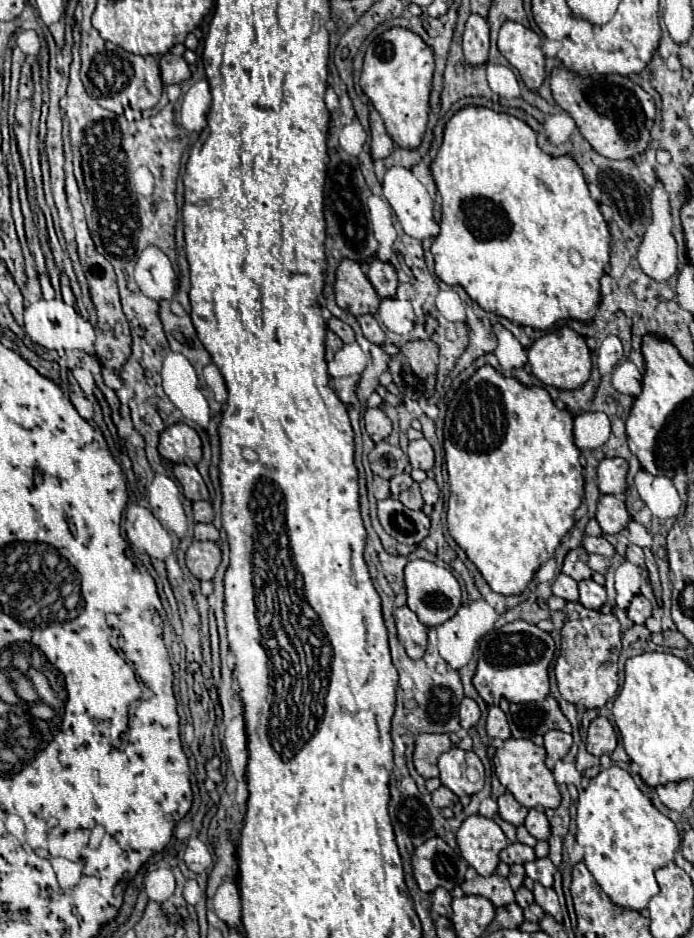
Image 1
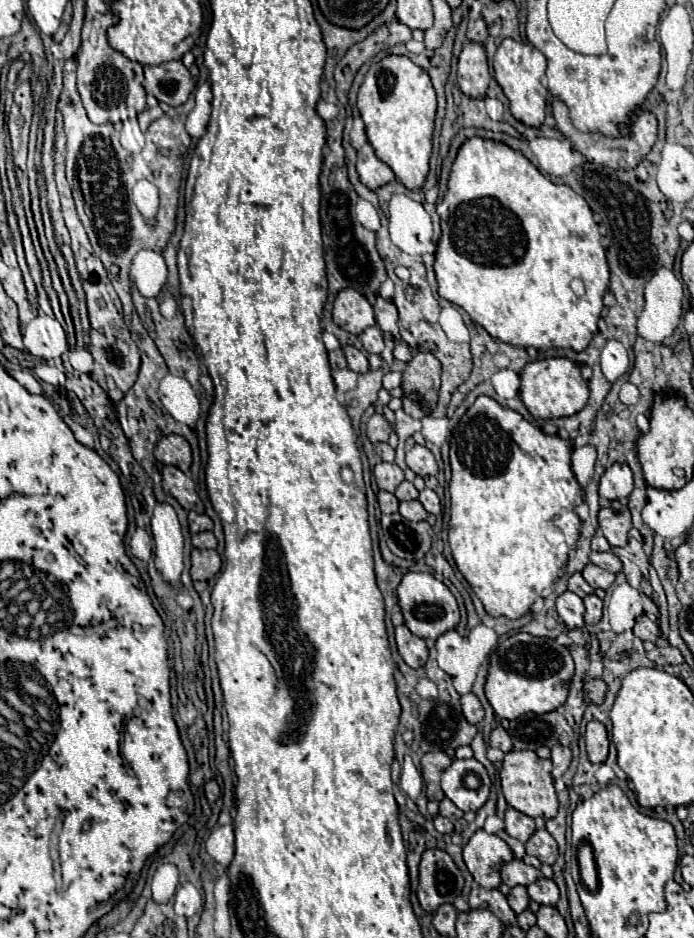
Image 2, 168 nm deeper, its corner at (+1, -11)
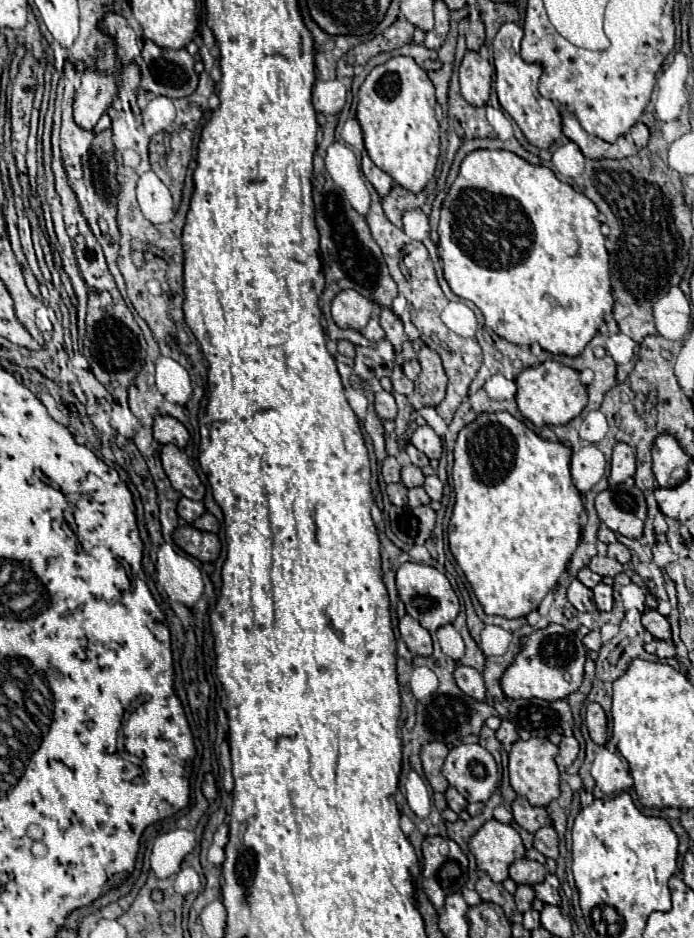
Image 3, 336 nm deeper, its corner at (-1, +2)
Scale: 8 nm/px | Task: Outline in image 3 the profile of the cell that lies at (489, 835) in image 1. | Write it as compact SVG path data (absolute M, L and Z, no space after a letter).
M496 819L486 821L474 833L468 849L476 857L478 869L486 871L496 883L502 883L508 877L508 865L526 853L516 829Z

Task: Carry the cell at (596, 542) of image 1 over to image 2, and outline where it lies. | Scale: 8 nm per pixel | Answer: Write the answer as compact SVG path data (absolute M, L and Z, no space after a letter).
M592 552L590 562L608 570L608 572L614 572L614 574L618 574L622 570L622 562L612 552Z

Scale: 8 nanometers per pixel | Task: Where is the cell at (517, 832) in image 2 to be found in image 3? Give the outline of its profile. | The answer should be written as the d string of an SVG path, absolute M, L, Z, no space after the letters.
M516 797L512 801L512 813L514 821L528 833L536 833L540 827L552 823L544 807L532 807L524 797Z

